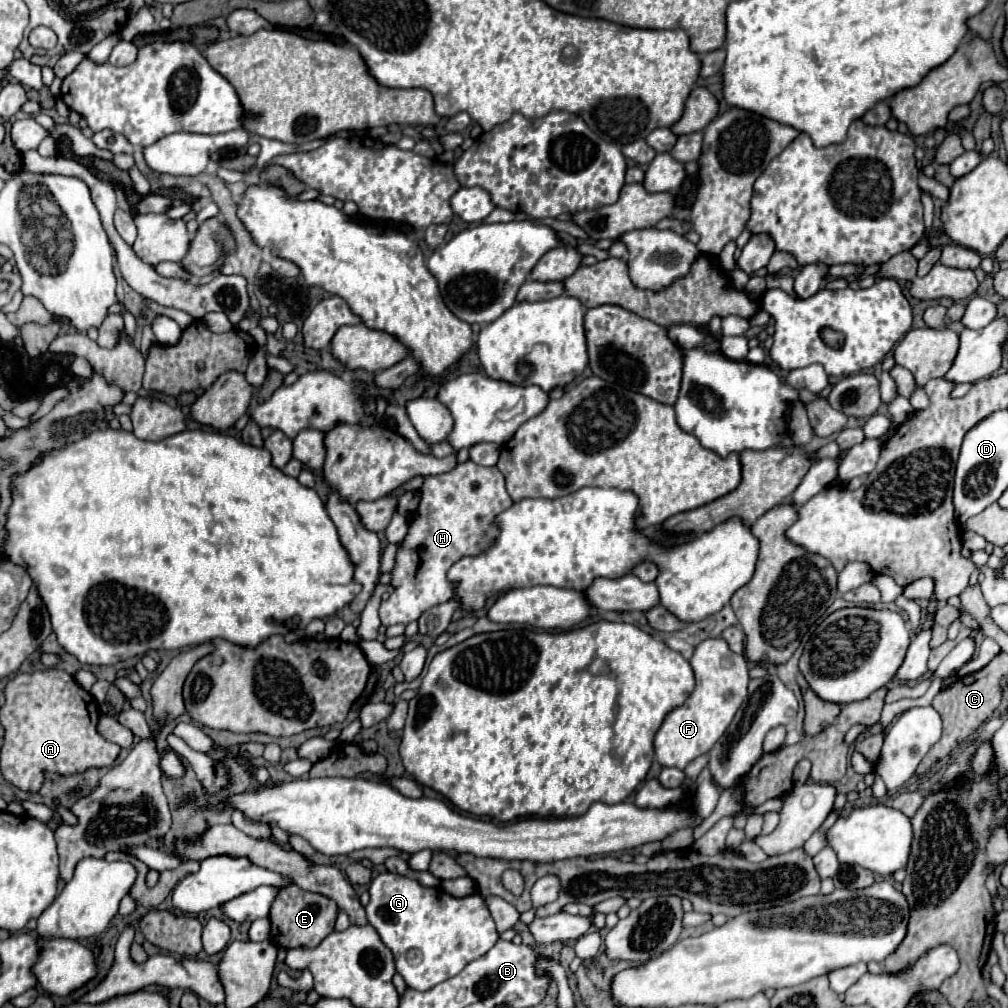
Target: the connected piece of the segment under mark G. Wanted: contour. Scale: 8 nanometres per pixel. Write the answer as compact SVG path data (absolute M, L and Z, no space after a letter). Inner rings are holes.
M385 871L371 881L369 895L371 895L371 901L365 907L367 919L377 929L381 941L393 951L397 973L405 979L407 987L411 989L425 991L425 989L431 989L431 985L437 985L439 977L457 975L469 961L487 953L499 939L495 921L485 905L485 899L479 893L471 893L459 899L445 893L441 887L423 887L413 877Z

